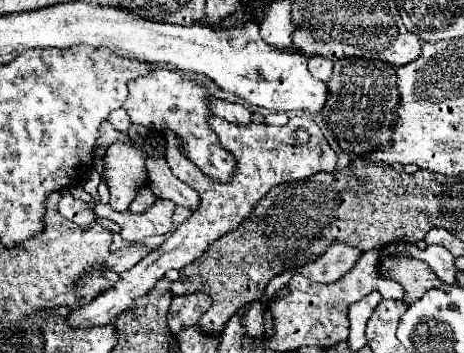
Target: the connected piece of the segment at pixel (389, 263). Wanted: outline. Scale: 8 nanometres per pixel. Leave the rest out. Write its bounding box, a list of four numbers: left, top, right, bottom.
[380,257,442,305]

